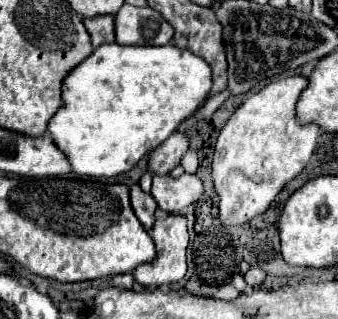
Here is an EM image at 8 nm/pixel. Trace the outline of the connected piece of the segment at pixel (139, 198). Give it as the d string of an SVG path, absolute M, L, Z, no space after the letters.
M138 185L130 187L130 201L134 207L136 217L140 219L140 223L144 225L146 231L152 229L154 225L154 213L156 213L156 201L152 199L152 195L142 193L142 189Z

